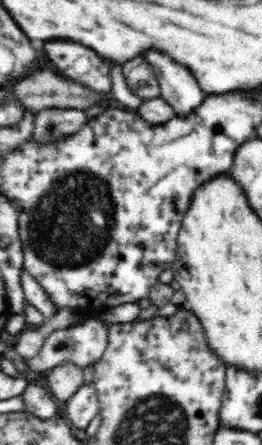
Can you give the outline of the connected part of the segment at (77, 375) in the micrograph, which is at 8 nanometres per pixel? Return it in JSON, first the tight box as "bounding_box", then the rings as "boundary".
{"bounding_box":[46,363,84,404],"boundary":[[[62,363],[48,373],[46,381],[51,395],[66,404],[84,385],[83,370],[73,363]]]}

